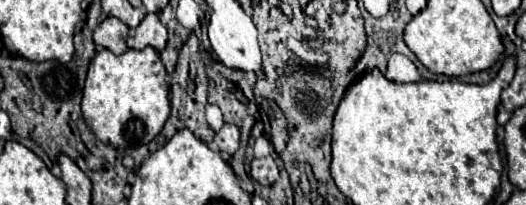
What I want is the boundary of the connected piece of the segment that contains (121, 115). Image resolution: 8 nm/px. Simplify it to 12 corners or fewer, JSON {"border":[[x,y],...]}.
{"border":[[158,51],[90,61],[82,115],[102,143],[150,143],[170,115]]}

